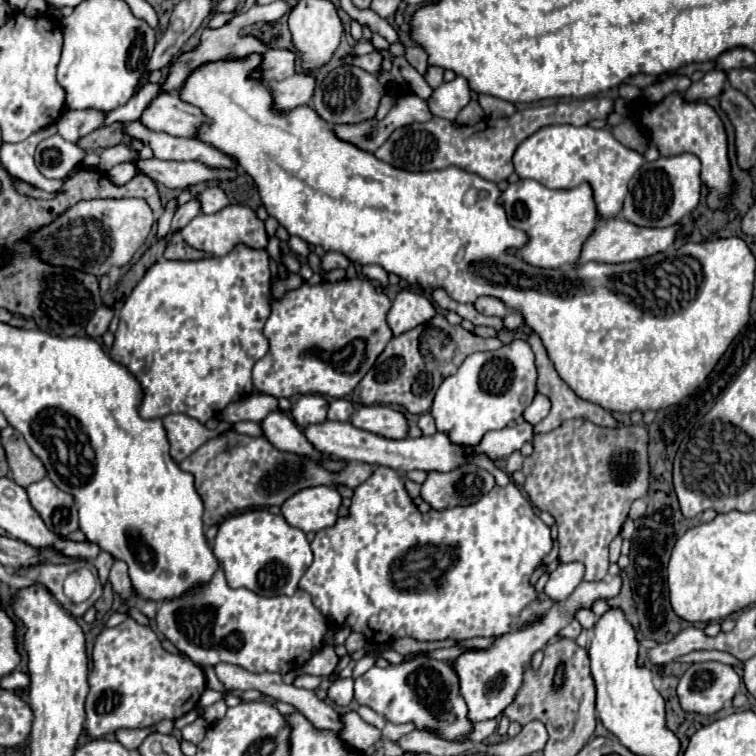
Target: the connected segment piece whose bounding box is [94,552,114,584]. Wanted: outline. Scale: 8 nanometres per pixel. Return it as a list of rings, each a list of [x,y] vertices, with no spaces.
[[[100,552],[98,558],[94,560],[94,566],[98,568],[98,574],[100,574],[102,584],[104,584],[106,578],[108,578],[108,572],[110,572],[110,568],[112,568],[112,562],[114,562],[114,556],[108,554],[108,552]]]

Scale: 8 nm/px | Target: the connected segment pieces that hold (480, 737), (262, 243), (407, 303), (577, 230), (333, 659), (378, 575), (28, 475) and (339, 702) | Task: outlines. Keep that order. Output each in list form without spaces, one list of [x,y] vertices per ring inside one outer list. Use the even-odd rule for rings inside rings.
[[[496,718],[475,723],[474,731],[468,736],[468,740],[483,741],[496,731],[497,725],[498,721]]]
[[[228,204],[224,210],[220,210],[216,214],[202,214],[200,212],[196,218],[192,218],[188,222],[186,228],[182,228],[180,236],[192,248],[208,252],[212,256],[224,256],[240,242],[244,242],[252,248],[266,248],[266,244],[268,244],[264,222],[256,216],[256,212],[250,206],[240,206],[240,204]]]
[[[400,292],[396,300],[392,302],[390,314],[388,314],[388,326],[392,328],[394,336],[400,336],[402,332],[408,332],[416,328],[418,324],[424,324],[436,316],[434,304],[416,292]]]
[[[518,180],[502,192],[502,202],[506,206],[508,222],[524,230],[530,238],[528,244],[518,250],[518,256],[538,268],[560,268],[566,264],[576,264],[584,242],[602,220],[596,210],[592,186],[588,186],[588,182],[582,182],[570,190],[550,190],[536,180]]]
[[[324,646],[310,662],[306,662],[300,670],[296,672],[306,672],[306,674],[314,674],[314,676],[330,676],[336,670],[338,664],[338,654],[334,652],[334,646]]]
[[[376,466],[376,470],[372,472],[372,478],[368,478],[368,482],[362,482],[360,486],[356,486],[356,490],[352,494],[350,508],[348,508],[348,516],[338,518],[336,526],[330,526],[330,528],[316,532],[316,536],[312,540],[314,562],[304,572],[304,576],[300,578],[300,588],[306,590],[312,596],[314,606],[332,622],[334,628],[350,628],[354,632],[360,632],[368,638],[370,644],[376,644],[376,646],[388,644],[388,642],[394,642],[394,640],[406,638],[406,636],[420,640],[420,642],[424,642],[424,640],[446,640],[446,638],[468,640],[468,638],[474,638],[474,636],[496,638],[496,636],[520,630],[520,628],[540,620],[540,614],[544,614],[544,610],[548,610],[548,606],[552,606],[554,600],[548,598],[544,592],[536,592],[534,584],[530,582],[530,576],[540,566],[544,556],[550,554],[550,550],[552,550],[550,528],[536,516],[530,500],[522,496],[522,492],[516,488],[514,482],[510,482],[504,488],[494,486],[484,498],[480,498],[472,506],[454,506],[452,510],[430,510],[430,512],[422,514],[416,508],[416,504],[412,502],[408,490],[404,486],[404,480],[396,474],[396,470],[386,468],[386,466]]]
[[[14,434],[4,444],[4,450],[6,450],[8,464],[12,468],[12,474],[14,474],[14,482],[20,484],[22,488],[26,488],[32,482],[38,482],[40,478],[46,476],[44,464],[40,462],[40,458],[36,458],[36,454],[32,454],[30,446],[24,442],[24,438],[20,434]]]
[[[342,678],[336,680],[330,688],[328,688],[328,700],[334,702],[336,706],[348,706],[354,700],[354,680],[352,678]]]

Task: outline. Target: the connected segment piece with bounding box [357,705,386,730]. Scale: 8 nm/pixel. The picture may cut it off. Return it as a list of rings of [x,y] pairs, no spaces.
[[[361,705],[357,712],[364,721],[376,726],[380,730],[382,730],[386,725],[386,719],[368,706]]]

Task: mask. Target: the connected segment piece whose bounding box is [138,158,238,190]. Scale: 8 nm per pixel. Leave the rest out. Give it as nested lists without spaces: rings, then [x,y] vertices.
[[[150,158],[150,160],[140,160],[138,170],[148,174],[152,180],[164,184],[166,188],[176,188],[176,190],[184,190],[188,186],[210,182],[210,180],[218,180],[218,182],[234,180],[238,176],[236,168],[212,168],[196,160],[166,162],[166,160]]]

